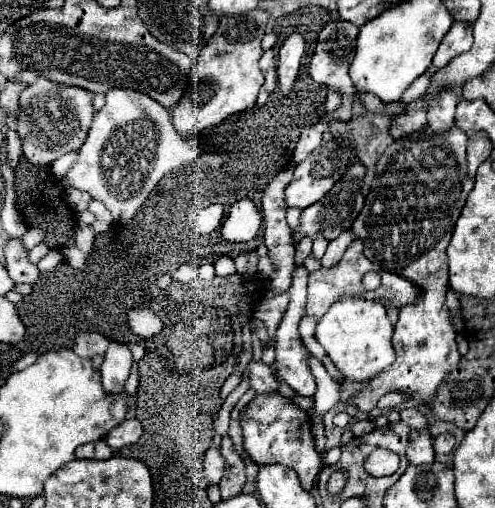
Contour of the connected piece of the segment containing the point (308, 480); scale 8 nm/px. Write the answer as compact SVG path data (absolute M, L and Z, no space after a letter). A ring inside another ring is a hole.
M279 392L269 394L255 394L255 398L241 410L241 430L243 430L243 444L251 460L259 466L263 464L285 464L291 466L303 490L311 490L319 470L323 468L323 460L315 448L315 436L311 430L311 420L305 410L283 398Z

